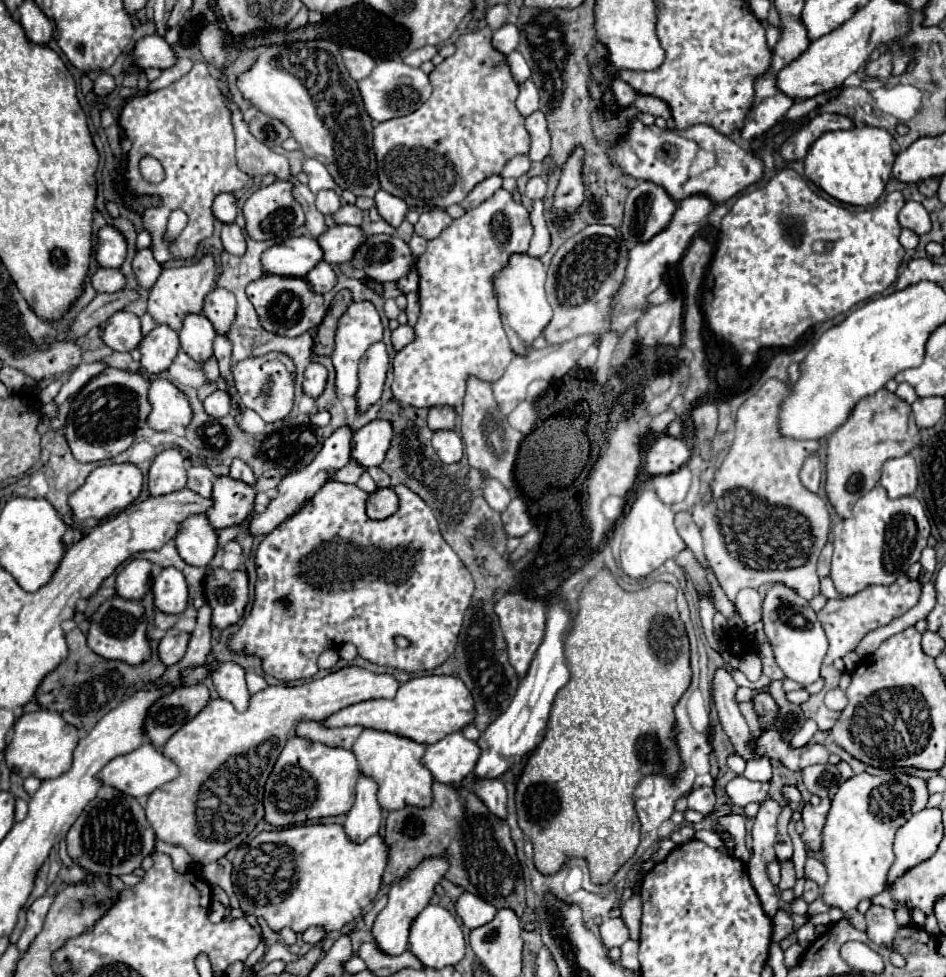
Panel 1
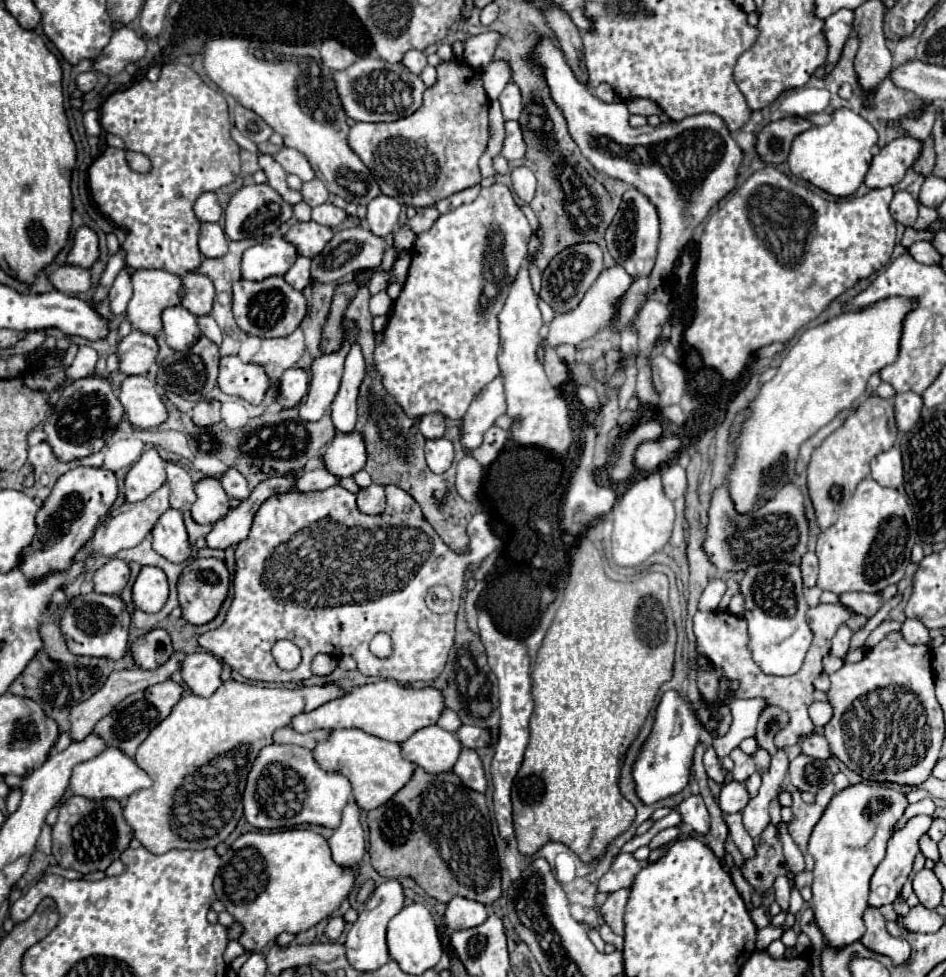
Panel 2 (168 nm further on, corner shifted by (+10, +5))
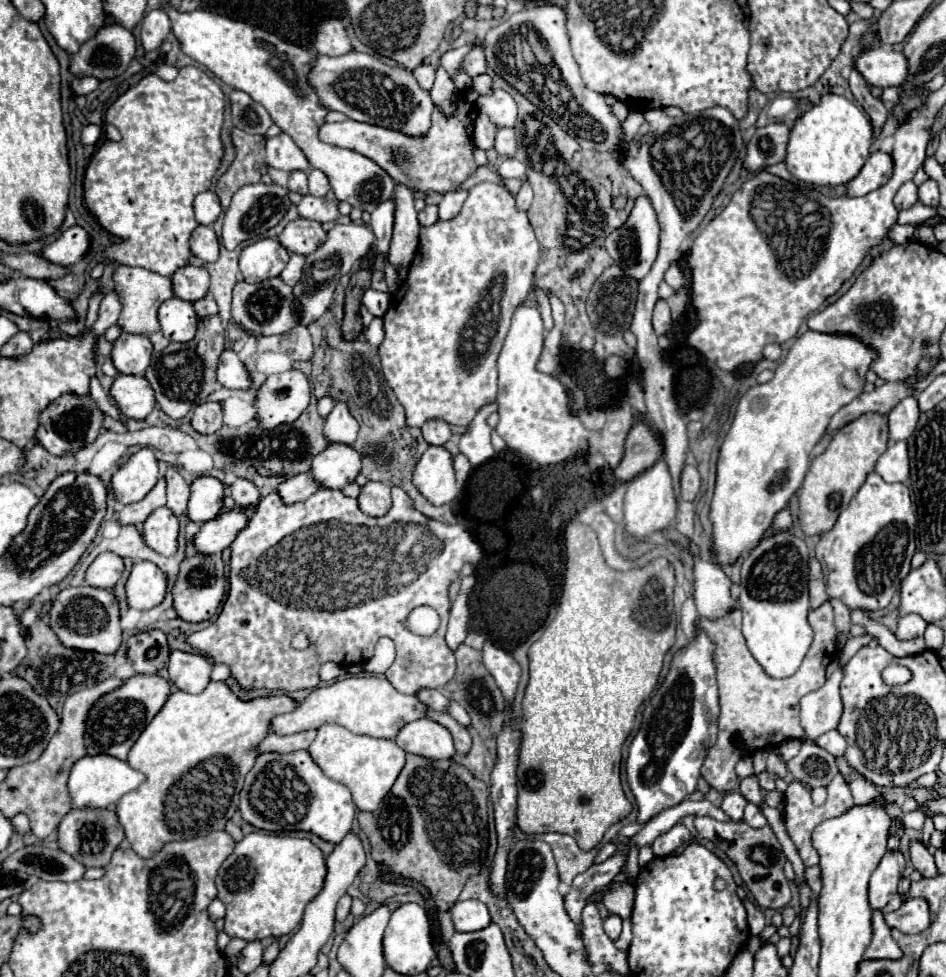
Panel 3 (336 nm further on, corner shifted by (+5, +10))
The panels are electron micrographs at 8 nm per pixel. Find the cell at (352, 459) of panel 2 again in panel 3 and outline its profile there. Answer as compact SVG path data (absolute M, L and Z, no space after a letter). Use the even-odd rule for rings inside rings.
M328 444L314 462L312 462L312 476L322 482L326 488L344 488L352 482L362 468L362 456L348 444Z

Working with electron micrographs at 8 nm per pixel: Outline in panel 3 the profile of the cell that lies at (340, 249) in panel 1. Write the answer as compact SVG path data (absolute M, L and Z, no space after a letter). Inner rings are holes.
M298 218L288 222L284 232L278 236L280 244L292 254L312 254L320 244L326 240L326 232L322 230L322 224L316 220Z

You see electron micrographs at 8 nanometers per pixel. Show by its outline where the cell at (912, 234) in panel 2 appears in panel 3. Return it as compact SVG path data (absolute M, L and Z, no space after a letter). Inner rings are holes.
M894 224L894 226L890 228L890 238L892 238L896 244L906 244L906 242L910 242L910 240L912 240L912 226L910 226L910 224L906 224L906 226Z

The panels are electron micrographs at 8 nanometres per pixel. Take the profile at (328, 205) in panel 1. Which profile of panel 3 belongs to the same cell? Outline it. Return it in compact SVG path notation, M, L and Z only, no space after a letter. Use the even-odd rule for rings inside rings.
M310 170L308 172L308 184L310 184L310 194L312 196L326 196L330 190L330 182L324 172L320 170Z

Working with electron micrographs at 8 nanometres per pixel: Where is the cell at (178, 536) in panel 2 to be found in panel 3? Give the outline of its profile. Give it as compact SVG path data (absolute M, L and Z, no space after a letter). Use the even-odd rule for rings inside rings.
M162 506L144 522L144 540L146 544L162 556L174 556L178 550L178 516Z

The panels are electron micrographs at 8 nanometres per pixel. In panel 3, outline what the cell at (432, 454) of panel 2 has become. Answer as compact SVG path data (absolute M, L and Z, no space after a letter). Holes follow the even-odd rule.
M428 446L416 464L414 484L436 506L454 500L460 492L454 478L454 460L444 446Z

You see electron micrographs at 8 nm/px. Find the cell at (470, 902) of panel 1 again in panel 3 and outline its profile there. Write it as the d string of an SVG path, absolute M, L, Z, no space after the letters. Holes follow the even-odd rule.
M462 900L462 902L456 902L450 908L450 912L452 912L454 928L458 932L480 930L480 928L486 928L492 922L486 904L480 902L480 900Z

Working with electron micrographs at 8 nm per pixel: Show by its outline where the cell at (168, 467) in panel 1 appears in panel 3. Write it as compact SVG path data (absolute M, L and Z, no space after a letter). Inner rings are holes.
M140 448L112 476L112 490L118 502L140 502L158 482L158 460L150 448Z

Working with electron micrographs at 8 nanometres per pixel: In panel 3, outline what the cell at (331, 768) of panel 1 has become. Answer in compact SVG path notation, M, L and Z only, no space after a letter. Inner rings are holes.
M296 750L290 754L262 752L240 790L240 814L260 830L306 830L338 844L352 828L356 804L352 802L350 790L344 784L330 780L312 760L308 750Z

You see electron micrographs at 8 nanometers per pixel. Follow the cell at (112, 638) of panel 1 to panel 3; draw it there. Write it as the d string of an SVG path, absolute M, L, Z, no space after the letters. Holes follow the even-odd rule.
M78 586L64 588L50 610L50 628L56 632L60 642L68 648L98 652L98 654L114 654L122 642L120 628L120 608L112 590L102 590L94 586Z

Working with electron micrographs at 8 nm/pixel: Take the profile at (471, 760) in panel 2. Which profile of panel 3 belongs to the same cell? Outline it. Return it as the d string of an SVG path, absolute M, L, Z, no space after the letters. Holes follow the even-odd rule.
M428 710L428 718L436 720L438 724L446 726L452 732L454 746L456 746L456 754L458 756L468 754L468 750L472 748L472 738L470 738L470 732L464 726L460 726L450 714L440 714L440 712L434 712L434 710Z

